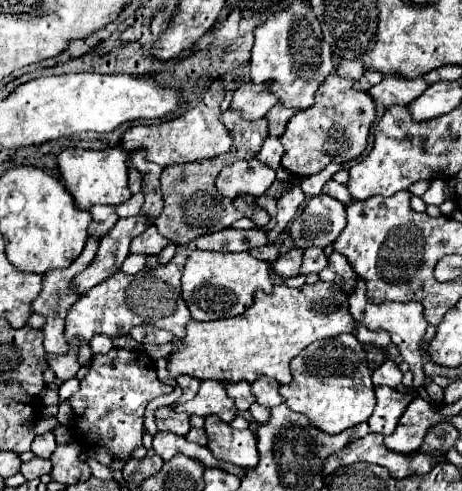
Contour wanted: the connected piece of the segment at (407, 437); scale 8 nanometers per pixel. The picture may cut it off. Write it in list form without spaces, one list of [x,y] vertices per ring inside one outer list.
[[[415,396],[403,412],[403,416],[399,418],[395,432],[385,436],[385,446],[399,454],[417,452],[425,432],[441,420],[443,416],[431,406],[431,402],[423,400],[421,396]]]

